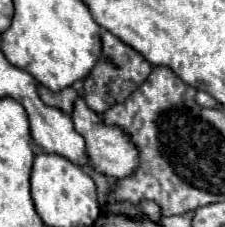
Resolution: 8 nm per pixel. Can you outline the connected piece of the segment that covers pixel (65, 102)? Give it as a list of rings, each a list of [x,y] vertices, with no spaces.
[[[39,86],[39,96],[41,96],[41,100],[45,104],[55,106],[55,108],[61,108],[63,112],[71,114],[73,112],[73,106],[75,106],[75,100],[79,98],[79,92],[75,88],[65,88],[61,92],[51,92],[49,88]]]

